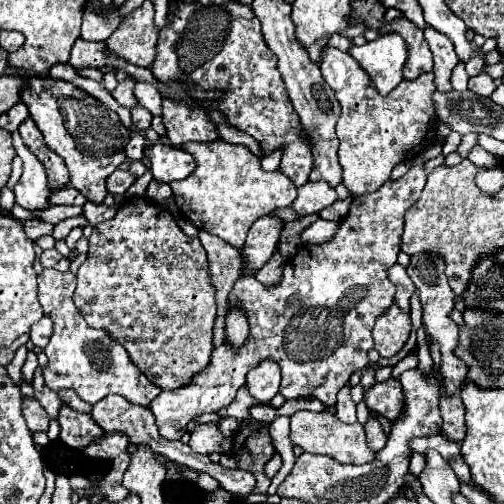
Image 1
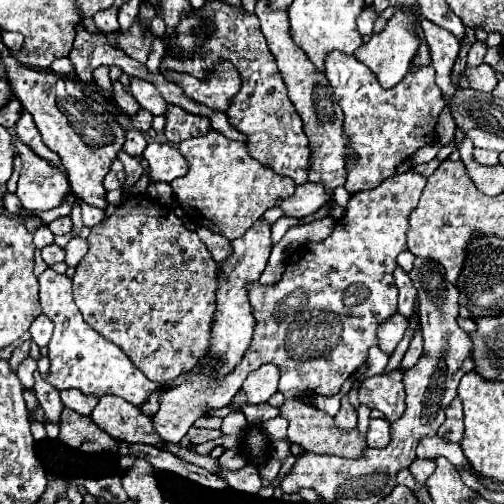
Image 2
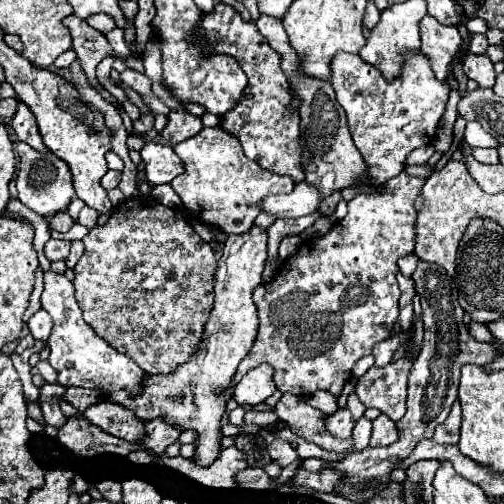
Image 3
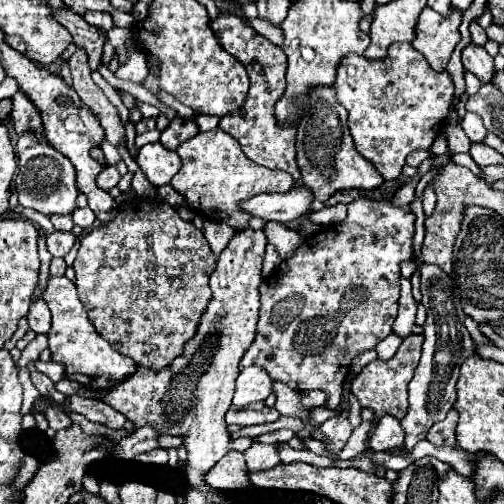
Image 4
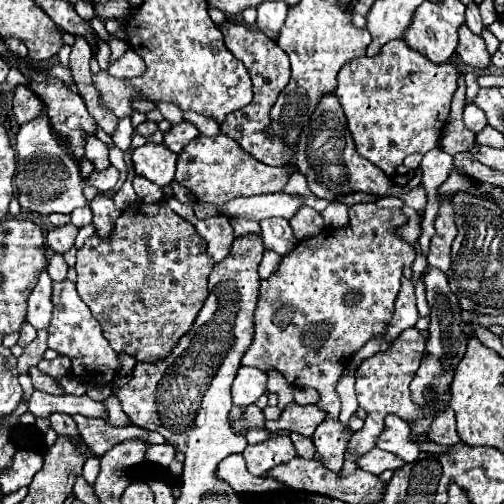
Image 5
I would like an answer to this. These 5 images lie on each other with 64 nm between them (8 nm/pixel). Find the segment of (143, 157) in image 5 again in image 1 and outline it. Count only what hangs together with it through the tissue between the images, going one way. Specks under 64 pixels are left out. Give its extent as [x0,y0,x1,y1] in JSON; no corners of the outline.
[144,144,194,182]

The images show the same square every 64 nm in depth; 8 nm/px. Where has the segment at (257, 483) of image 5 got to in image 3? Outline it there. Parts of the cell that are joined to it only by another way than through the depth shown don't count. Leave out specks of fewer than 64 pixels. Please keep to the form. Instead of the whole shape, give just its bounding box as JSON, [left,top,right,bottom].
[158,446,248,490]

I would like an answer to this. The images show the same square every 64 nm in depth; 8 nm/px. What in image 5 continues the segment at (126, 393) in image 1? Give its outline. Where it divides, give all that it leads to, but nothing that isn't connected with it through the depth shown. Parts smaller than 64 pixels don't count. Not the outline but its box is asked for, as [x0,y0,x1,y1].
[48,282,118,384]

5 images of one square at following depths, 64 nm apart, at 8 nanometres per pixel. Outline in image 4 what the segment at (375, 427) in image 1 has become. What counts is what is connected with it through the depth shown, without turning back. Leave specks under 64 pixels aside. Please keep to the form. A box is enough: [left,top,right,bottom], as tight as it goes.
[370,416,408,456]

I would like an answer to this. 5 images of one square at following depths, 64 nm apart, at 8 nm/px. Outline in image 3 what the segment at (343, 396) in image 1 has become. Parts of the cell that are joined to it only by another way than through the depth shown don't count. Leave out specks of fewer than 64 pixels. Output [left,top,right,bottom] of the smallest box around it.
[328,408,354,440]

